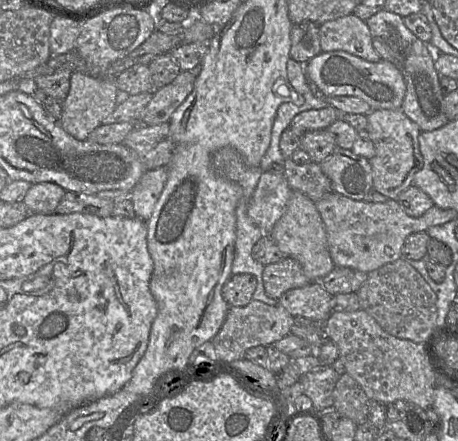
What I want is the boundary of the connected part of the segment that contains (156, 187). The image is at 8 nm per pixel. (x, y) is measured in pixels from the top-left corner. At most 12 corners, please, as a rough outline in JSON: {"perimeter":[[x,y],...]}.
{"perimeter":[[166,167],[146,171],[130,192],[147,222],[167,180]]}

